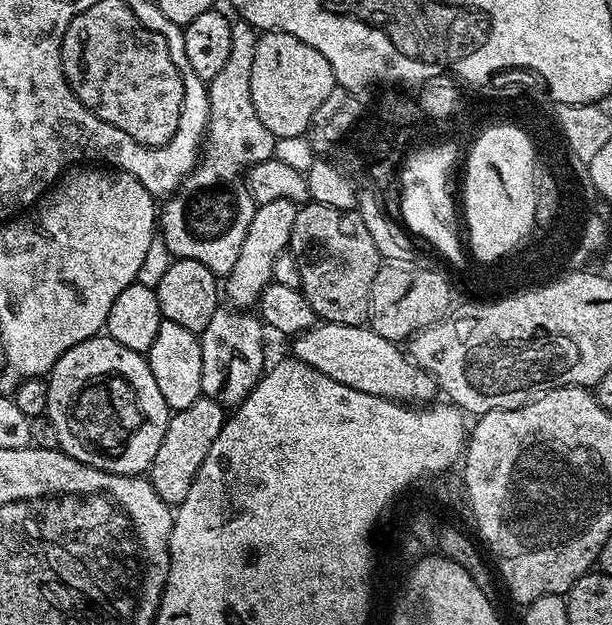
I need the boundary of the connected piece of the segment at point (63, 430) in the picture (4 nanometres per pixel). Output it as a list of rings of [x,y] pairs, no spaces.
[[[98,335],[68,349],[53,364],[47,380],[49,386],[45,413],[57,432],[56,444],[62,453],[74,457],[79,463],[115,475],[136,477],[149,470],[159,451],[159,443],[163,443],[163,435],[167,435],[171,410],[155,384],[155,375],[151,375],[146,354],[131,351],[131,347],[115,343],[115,339],[108,335]]]

